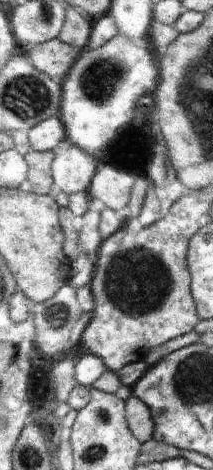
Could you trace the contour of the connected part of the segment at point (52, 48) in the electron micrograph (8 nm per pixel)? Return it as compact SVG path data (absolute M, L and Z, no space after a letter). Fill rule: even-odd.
M57 38L27 47L24 53L39 72L51 78L64 78L71 70L79 51Z

